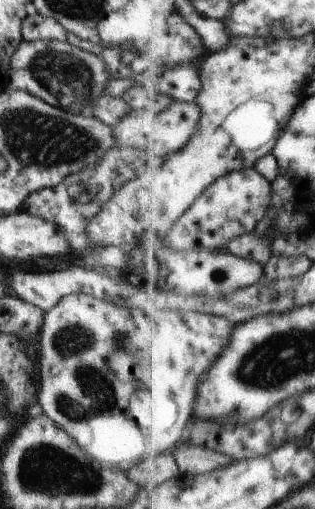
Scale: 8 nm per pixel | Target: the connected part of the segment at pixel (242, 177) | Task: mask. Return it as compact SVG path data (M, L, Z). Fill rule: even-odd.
M255 167L243 169L240 171L232 172L230 175L224 176L216 180L197 200L197 205L187 210L187 216L183 216L181 224L185 224L185 228L179 228L179 218L175 224L175 232L171 230L170 241L176 251L183 250L197 250L197 248L213 250L216 248L228 248L231 240L235 237L240 237L249 233L255 233L256 228L261 220L265 218L266 212L269 211L270 206L273 204L273 184L267 180L265 175L262 175ZM189 214L195 216L195 224L203 224L203 228L199 228L199 232L203 232L201 240L193 234L191 236L180 236L179 230L191 230L191 220ZM207 232L211 234L211 238L207 240ZM203 244L211 245L203 245Z

